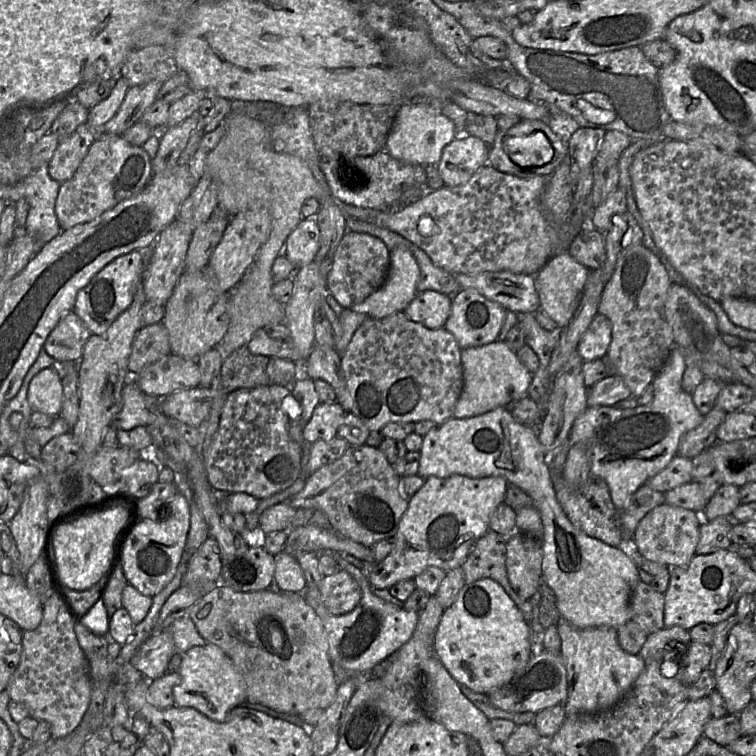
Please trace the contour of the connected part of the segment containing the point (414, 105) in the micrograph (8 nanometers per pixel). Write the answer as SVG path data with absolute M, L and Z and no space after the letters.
M413 101L399 107L389 132L386 151L392 157L412 165L437 165L444 148L457 137L455 125L440 108L429 101Z

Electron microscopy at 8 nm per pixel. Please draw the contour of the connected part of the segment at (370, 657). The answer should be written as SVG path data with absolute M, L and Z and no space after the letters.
M341 556L334 557L352 573L361 589L361 600L351 612L344 615L332 615L322 602L316 587L306 586L302 593L305 601L321 619L327 633L328 654L333 662L338 662L352 672L367 672L395 653L413 635L419 619L418 612L407 611L390 604L374 595L368 579L360 569L350 564Z

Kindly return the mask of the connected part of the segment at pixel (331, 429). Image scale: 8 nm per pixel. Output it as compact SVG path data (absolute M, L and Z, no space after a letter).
M320 402L313 410L311 419L303 430L305 441L313 443L319 439L328 440L338 435L345 410L338 402Z

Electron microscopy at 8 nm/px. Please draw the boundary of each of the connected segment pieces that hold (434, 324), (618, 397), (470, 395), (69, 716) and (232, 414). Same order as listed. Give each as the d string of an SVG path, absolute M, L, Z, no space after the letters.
M434 290L417 292L405 309L408 318L429 329L443 328L450 315L452 300Z
M617 374L607 376L588 389L588 406L614 406L631 396L624 380Z
M504 341L461 349L463 388L456 402L453 418L470 418L503 407L526 396L531 374L519 361L516 353Z
M53 592L43 604L40 625L34 630L23 631L20 663L6 688L11 700L23 703L31 717L51 724L52 739L75 730L91 701L89 663L77 641L74 625L71 614Z
M268 384L227 394L218 428L203 457L209 483L219 494L244 492L259 500L266 499L290 487L301 475L302 445L290 437L286 416L291 391L291 386Z

